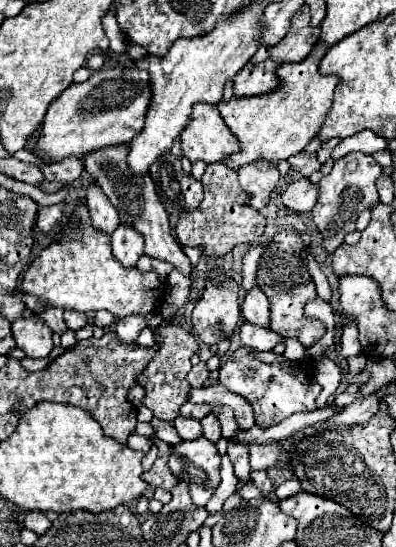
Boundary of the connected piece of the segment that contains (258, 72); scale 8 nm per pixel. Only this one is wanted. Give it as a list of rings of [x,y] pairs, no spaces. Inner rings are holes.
[[[266,59],[264,63],[256,63],[256,65],[250,63],[234,77],[234,95],[252,97],[252,95],[262,95],[262,93],[274,91],[278,87],[276,67],[278,65],[270,59]]]

